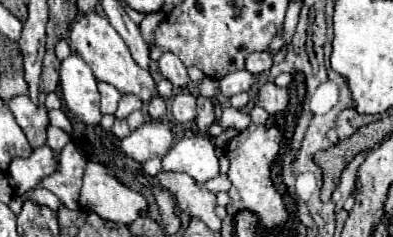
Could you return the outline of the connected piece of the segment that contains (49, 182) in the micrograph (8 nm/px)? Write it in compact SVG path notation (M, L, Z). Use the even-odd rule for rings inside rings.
M69 142L63 148L63 158L59 160L59 170L51 176L47 176L41 184L51 190L65 206L69 208L79 208L79 188L81 188L81 178L85 172L85 154Z

